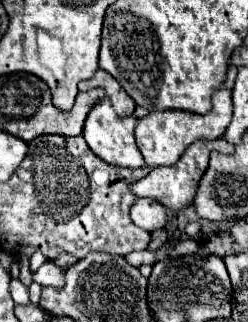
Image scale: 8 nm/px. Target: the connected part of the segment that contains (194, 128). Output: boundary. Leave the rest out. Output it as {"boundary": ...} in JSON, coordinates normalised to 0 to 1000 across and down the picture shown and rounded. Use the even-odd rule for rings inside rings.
{"boundary":[[[879,273],[855,298],[855,342],[839,354],[766,354],[766,348],[734,348],[734,342],[629,342],[629,348],[565,366],[548,385],[548,441],[589,497],[589,516],[605,516],[605,522],[694,516],[734,484],[742,460],[758,447],[774,447],[782,435],[887,429],[903,416],[903,404],[919,398],[927,373],[935,373],[927,280]]]}

